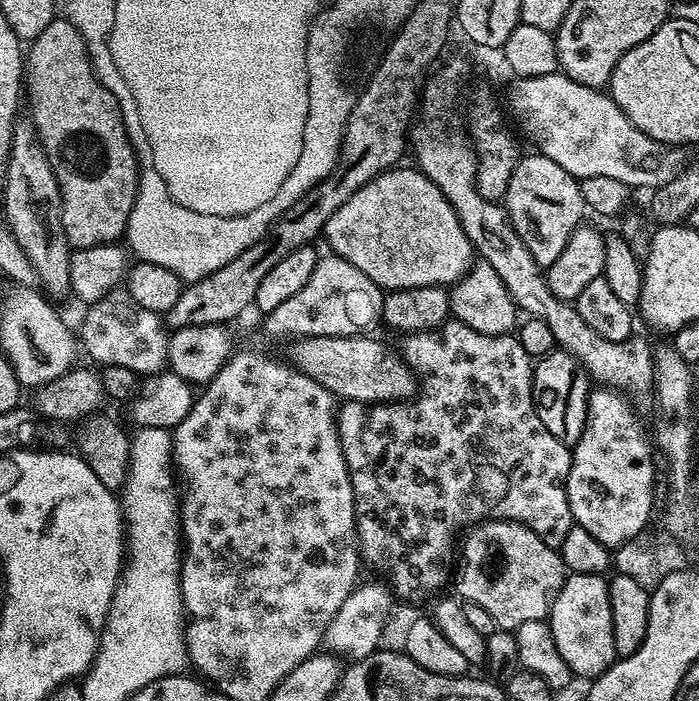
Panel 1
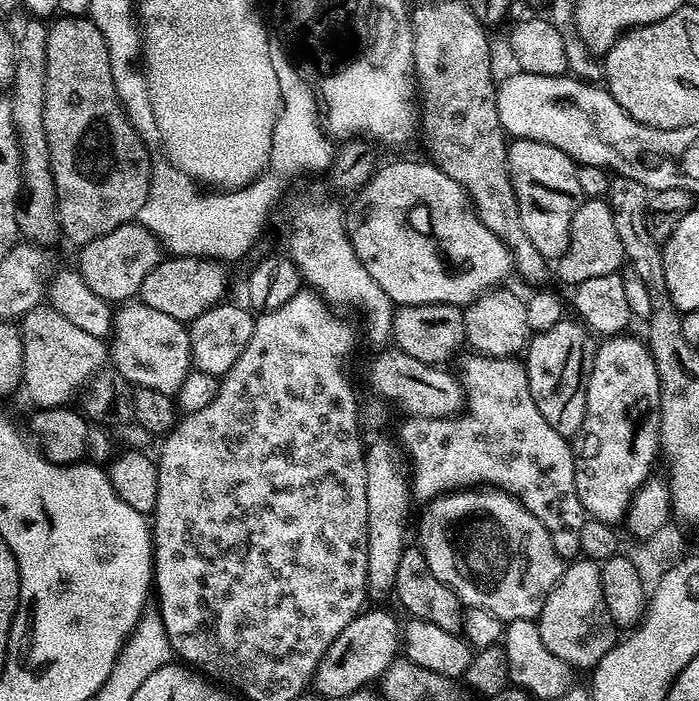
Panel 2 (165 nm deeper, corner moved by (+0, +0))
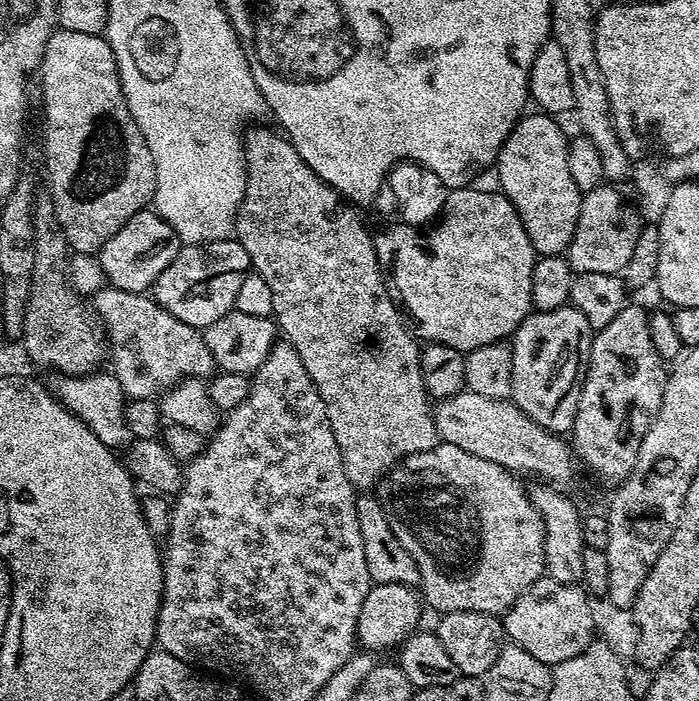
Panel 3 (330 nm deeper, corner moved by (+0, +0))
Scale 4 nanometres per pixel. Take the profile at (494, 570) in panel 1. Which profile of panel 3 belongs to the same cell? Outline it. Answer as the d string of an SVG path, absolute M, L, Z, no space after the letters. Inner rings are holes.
M443 442L428 452L409 457L406 467L408 472L397 471L391 477L393 486L400 493L393 498L390 512L394 517L396 536L402 546L410 550L420 571L423 599L450 612L507 612L524 592L533 587L532 583L539 576L545 575L544 523L540 521L527 491L523 487L520 489L516 481L519 479L486 458L478 458L458 446Z

